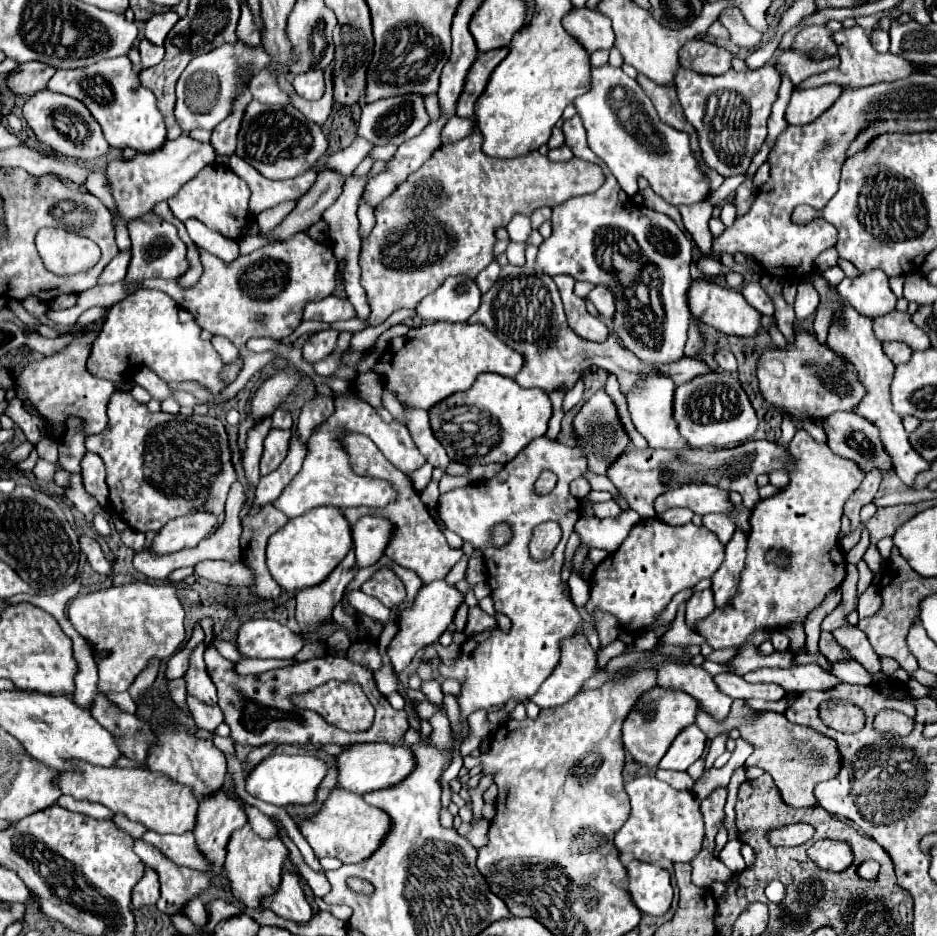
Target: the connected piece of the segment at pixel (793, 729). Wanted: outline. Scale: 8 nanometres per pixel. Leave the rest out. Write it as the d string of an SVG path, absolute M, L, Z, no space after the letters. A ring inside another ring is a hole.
M735 700L733 706L731 706L729 716L723 722L713 720L709 714L699 710L697 726L707 734L707 738L715 738L717 734L727 732L731 728L741 730L741 736L755 746L755 752L747 758L745 766L759 766L761 770L769 772L773 776L773 780L775 780L783 800L789 806L795 806L795 808L815 806L817 804L817 800L813 796L815 784L823 782L823 780L835 778L839 768L841 768L841 754L839 754L837 744L831 738L825 738L823 734L815 732L809 726L793 724L783 714L777 714L777 712L757 712L745 700ZM809 746L825 746L825 750L829 752L829 762L825 762L825 768L817 768L817 766L811 764L811 760L807 758Z

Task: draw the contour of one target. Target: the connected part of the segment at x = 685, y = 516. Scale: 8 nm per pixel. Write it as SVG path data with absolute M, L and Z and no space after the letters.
M673 508L673 510L667 510L665 514L657 514L657 518L665 524L679 526L679 524L690 522L693 515L694 513L687 508Z

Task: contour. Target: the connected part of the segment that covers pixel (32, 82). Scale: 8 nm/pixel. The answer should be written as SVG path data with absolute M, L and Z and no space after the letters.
M25 62L19 64L7 78L7 86L11 92L19 96L33 96L39 90L47 88L47 82L55 74L53 66L45 66L41 62Z

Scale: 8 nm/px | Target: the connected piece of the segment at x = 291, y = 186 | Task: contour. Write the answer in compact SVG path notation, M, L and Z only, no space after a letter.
M231 156L229 158L229 168L239 176L243 178L247 184L249 184L249 190L251 190L251 200L249 200L249 212L253 216L257 216L259 212L263 212L265 208L271 208L271 206L277 206L279 202L285 202L285 200L297 200L301 198L315 182L317 174L315 170L309 170L305 174L299 174L297 178L291 178L291 180L267 180L263 178L253 166L249 166L247 162L243 162L239 156Z

